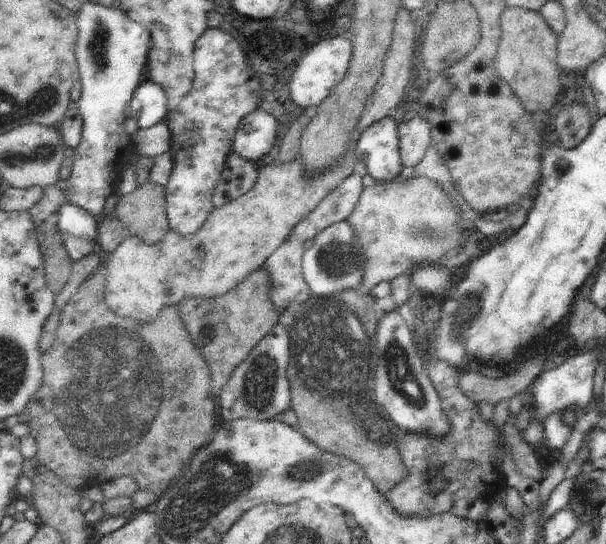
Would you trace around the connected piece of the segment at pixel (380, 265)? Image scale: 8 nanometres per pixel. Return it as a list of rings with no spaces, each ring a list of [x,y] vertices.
[[[425,176],[407,177],[387,182],[376,182],[364,188],[355,210],[347,222],[355,228],[355,247],[364,258],[364,274],[358,291],[369,295],[380,282],[392,282],[409,269],[416,269],[423,262],[435,265],[451,248],[461,252],[467,242],[467,232],[457,226],[461,219],[455,199],[443,190],[441,184]]]

